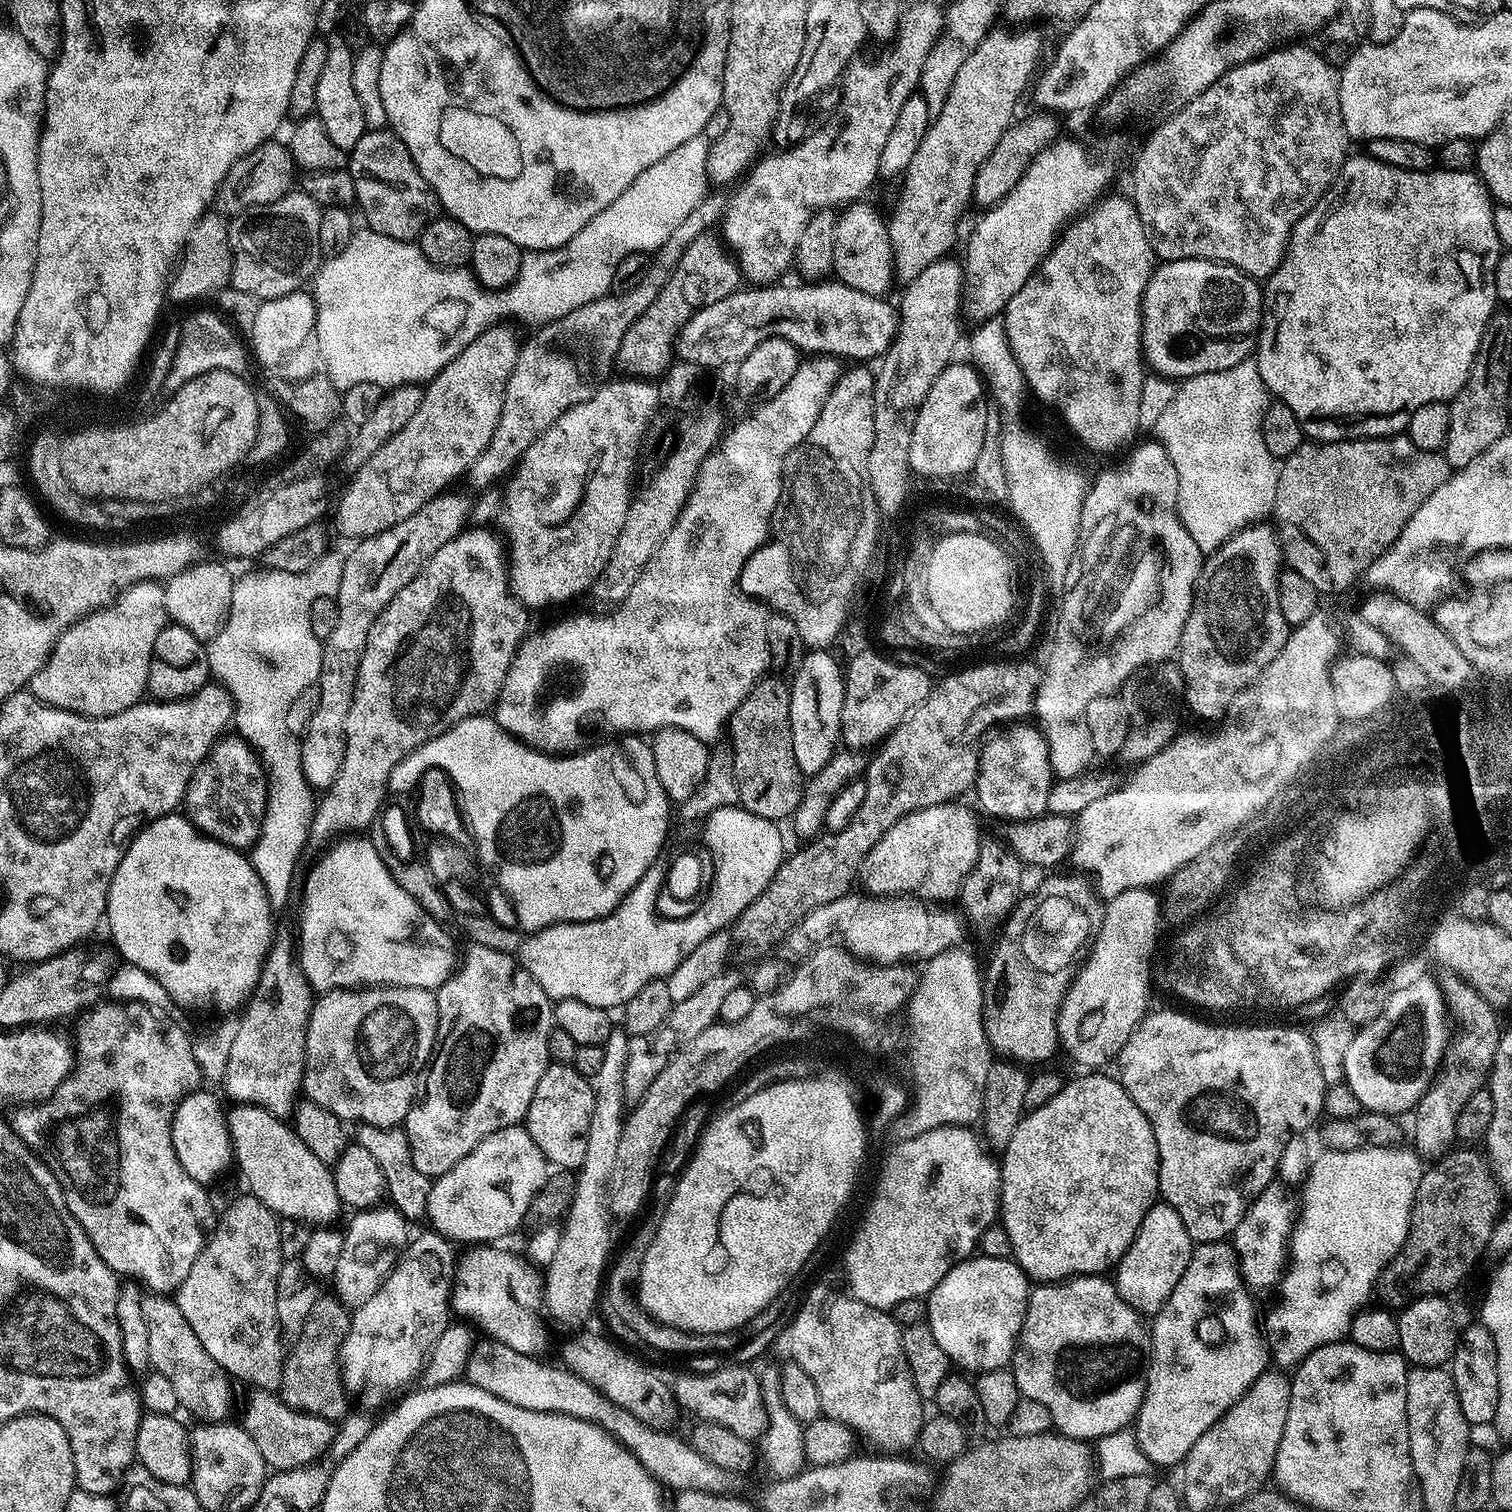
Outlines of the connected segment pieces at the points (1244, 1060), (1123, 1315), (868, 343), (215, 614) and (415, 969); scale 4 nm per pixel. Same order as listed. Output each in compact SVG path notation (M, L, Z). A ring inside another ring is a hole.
M1149 1011L1145 1015L1144 1021L1134 1030L1134 1034L1130 1034L1126 1046L1122 1046L1118 1057L1120 1085L1124 1087L1126 1094L1130 1094L1130 1098L1138 1106L1138 1110L1142 1110L1142 1114L1146 1114L1146 1118L1154 1130L1160 1159L1160 1196L1163 1203L1174 1206L1174 1210L1178 1210L1178 1218L1182 1218L1182 1223L1186 1226L1186 1234L1190 1234L1193 1245L1219 1244L1231 1237L1238 1222L1242 1222L1246 1210L1259 1192L1273 1183L1280 1166L1282 1150L1286 1150L1286 1142L1290 1142L1292 1136L1307 1133L1307 1128L1312 1123L1315 1125L1321 1119L1326 1087L1312 1049L1311 1039L1305 1031L1299 1035L1282 1031L1233 1031L1227 1023L1213 1023L1207 1019L1201 1019L1195 1020L1194 1017L1187 1016L1184 1012Z
M1103 1275L1073 1276L1063 1282L1040 1282L1028 1293L1028 1309L1020 1338L1016 1345L1016 1355L1010 1365L1014 1378L1020 1387L1020 1395L1025 1400L1042 1402L1046 1410L1050 1410L1055 1431L1062 1436L1083 1442L1096 1442L1101 1436L1110 1435L1114 1431L1127 1429L1136 1419L1140 1410L1140 1402L1144 1397L1144 1381L1146 1379L1146 1357L1150 1352L1150 1332L1140 1313L1132 1309L1124 1299L1117 1294L1115 1283Z
M820 280L816 282L816 304L820 304L820 320L824 320L824 332L816 332L816 356L831 356L846 360L846 358L852 358L854 362L870 362L868 360L874 358L883 357L887 352L889 346L892 344L893 338L896 336L896 326L898 323L897 309L892 307L886 302L887 299L883 297L875 297L866 294L862 294L861 291L856 291L852 287L846 286L844 283L837 280Z
M197 562L182 570L163 585L166 610L171 623L180 624L199 640L209 641L224 624L232 601L234 576L224 564Z
M352 834L347 838L340 838L336 844L312 869L304 880L304 905L300 908L300 940L298 936L298 965L303 973L308 987L317 993L334 992L337 990L356 990L361 986L395 986L397 988L431 988L433 990L443 986L454 971L454 963L447 956L448 944L444 940L435 940L432 937L434 921L425 912L419 900L401 888L396 879L392 877L392 869L384 864L381 849L375 843L363 840L363 835Z

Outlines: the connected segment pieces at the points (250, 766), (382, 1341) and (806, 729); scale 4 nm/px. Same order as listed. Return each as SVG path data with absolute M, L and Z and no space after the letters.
M228 734L217 741L212 753L198 766L182 808L201 834L231 848L246 850L256 843L260 833L267 797L266 781L255 753L239 735Z
M427 1230L413 1239L402 1255L392 1265L392 1271L382 1286L361 1308L352 1312L350 1330L343 1333L344 1345L340 1351L340 1363L345 1385L355 1388L400 1388L419 1377L432 1344L447 1330L450 1323L450 1297L458 1271L458 1256L453 1241L447 1240L435 1230Z
M808 650L800 657L790 680L790 730L794 742L794 758L805 777L812 776L838 751L841 743L842 698L844 674L842 664L828 650Z

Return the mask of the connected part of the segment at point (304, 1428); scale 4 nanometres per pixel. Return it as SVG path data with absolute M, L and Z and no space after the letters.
M257 1389L251 1394L240 1418L240 1425L261 1451L267 1467L284 1471L317 1463L330 1449L337 1429L331 1421L296 1411L275 1393Z

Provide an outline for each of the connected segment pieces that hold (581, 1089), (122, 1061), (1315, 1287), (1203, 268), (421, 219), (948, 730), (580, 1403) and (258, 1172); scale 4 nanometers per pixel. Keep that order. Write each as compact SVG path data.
M549 1063L538 1082L538 1090L534 1090L534 1098L530 1098L528 1112L522 1121L530 1138L534 1138L534 1146L542 1150L549 1165L560 1170L579 1170L584 1164L595 1097L592 1080L583 1076L577 1068L571 1064Z
M107 1002L101 1008L93 1007L87 1013L88 1017L76 1028L76 1040L74 1036L74 1071L64 1083L60 1084L56 1093L47 1100L35 1105L23 1107L11 1121L11 1126L18 1134L20 1141L32 1152L39 1156L43 1164L54 1174L54 1178L62 1186L66 1206L70 1214L82 1226L82 1230L90 1238L94 1250L110 1266L117 1277L133 1276L145 1284L147 1291L152 1294L172 1294L182 1286L182 1282L190 1274L190 1266L194 1266L194 1258L204 1248L206 1228L200 1225L200 1212L208 1204L208 1196L205 1185L200 1184L186 1170L182 1170L182 1162L174 1154L172 1145L172 1113L176 1105L191 1092L201 1087L202 1077L199 1066L192 1054L190 1036L187 1036L176 1024L163 1024L156 1020L157 1013L142 1004L131 1002Z
M1411 1147L1367 1148L1353 1152L1324 1150L1321 1153L1317 1160L1315 1157L1311 1161L1302 1184L1304 1200L1302 1196L1298 1221L1292 1230L1290 1265L1278 1285L1284 1302L1269 1318L1268 1328L1266 1324L1266 1343L1273 1365L1301 1364L1314 1350L1343 1341L1352 1317L1369 1303L1368 1295L1374 1292L1380 1275L1399 1254L1408 1237L1412 1204L1422 1171L1421 1157Z
M1169 260L1161 263L1148 278L1148 285L1144 291L1144 301L1142 302L1142 334L1140 343L1144 353L1147 367L1156 372L1161 372L1164 376L1180 376L1187 378L1198 374L1210 374L1218 370L1230 370L1230 366L1238 366L1238 362L1249 359L1255 353L1260 335L1260 322L1264 318L1264 302L1262 299L1262 288L1252 277L1244 275L1236 268L1228 264L1218 264L1214 260Z
M364 131L362 138L358 138L356 145L348 152L346 170L354 182L356 204L364 215L363 223L378 234L412 242L434 219L438 208L437 198L426 178L422 178L418 166L414 166L410 150L406 150L395 132Z
M1020 660L1017 664L976 664L973 668L950 673L941 684L939 681L933 687L932 693L888 735L886 743L875 753L877 756L867 761L866 775L863 777L866 798L862 798L862 806L858 806L858 814L850 818L850 822L842 830L825 831L800 846L804 848L798 849L793 856L791 853L785 859L774 874L774 878L766 886L766 890L758 894L758 898L754 898L754 902L750 902L750 906L746 906L744 913L736 919L735 943L745 944L752 952L764 952L775 944L777 947L789 929L816 907L834 902L835 899L842 898L853 891L852 883L854 885L857 883L866 854L874 850L882 834L886 834L886 830L890 830L894 822L920 808L956 802L963 797L960 796L963 792L971 793L975 789L980 770L982 741L993 731L991 728L995 724L1008 726L1013 722L1027 721L1024 719L1033 715L1036 707L1036 690L1040 686L1041 675L1042 668L1039 663L1036 665L1028 660Z
M488 1338L485 1344L477 1343L468 1360L467 1383L510 1402L510 1406L522 1406L526 1410L539 1412L561 1412L579 1420L597 1424L604 1432L614 1437L633 1459L652 1476L657 1485L673 1488L673 1493L715 1492L723 1493L730 1480L729 1473L723 1472L714 1462L706 1462L698 1450L689 1446L685 1439L671 1436L668 1432L655 1432L651 1423L634 1418L622 1406L610 1402L594 1386L563 1367L551 1368L535 1360L535 1355L519 1352L502 1342Z
M236 1104L229 1112L227 1109L226 1123L228 1137L232 1140L235 1167L240 1167L251 1195L257 1196L271 1212L285 1220L303 1221L308 1226L328 1226L335 1221L332 1219L342 1211L342 1205L334 1186L332 1168L314 1158L314 1154L302 1146L295 1131L281 1117L270 1114L265 1108L255 1108L252 1104Z

